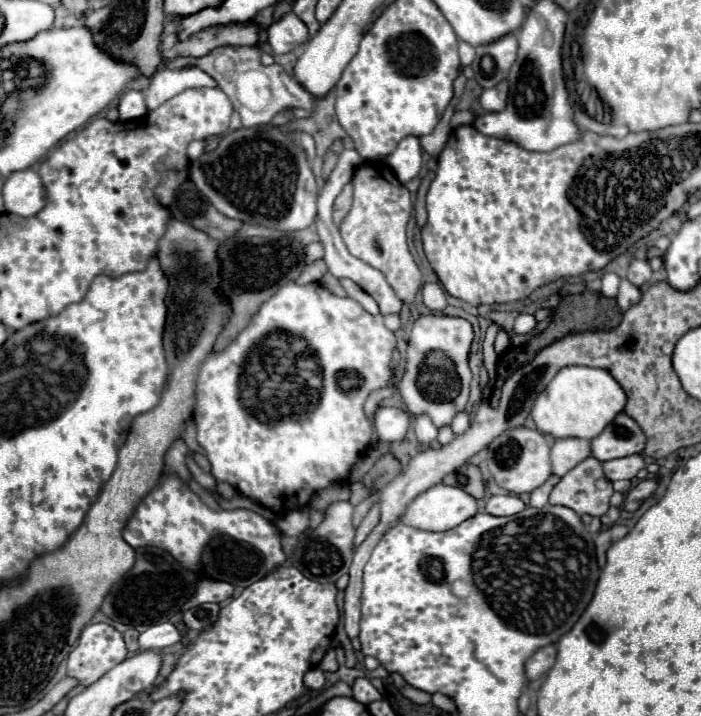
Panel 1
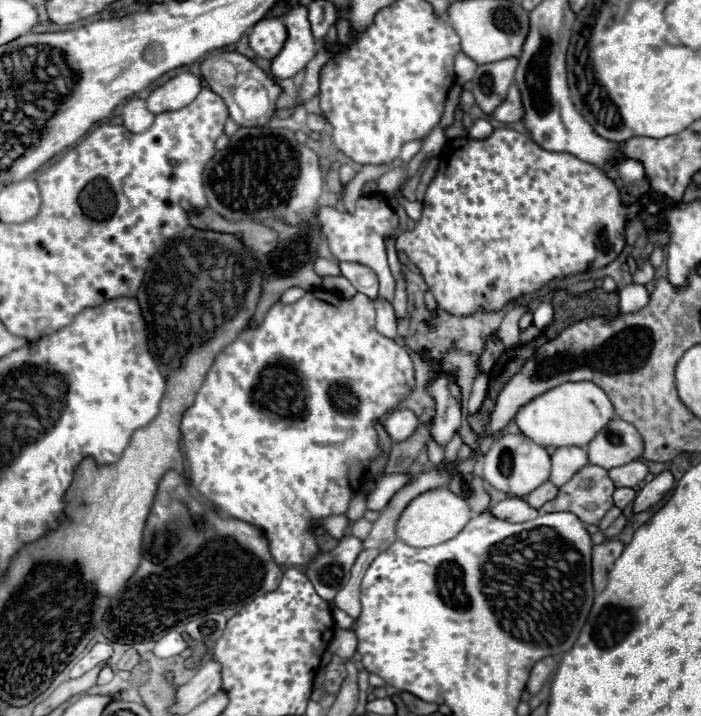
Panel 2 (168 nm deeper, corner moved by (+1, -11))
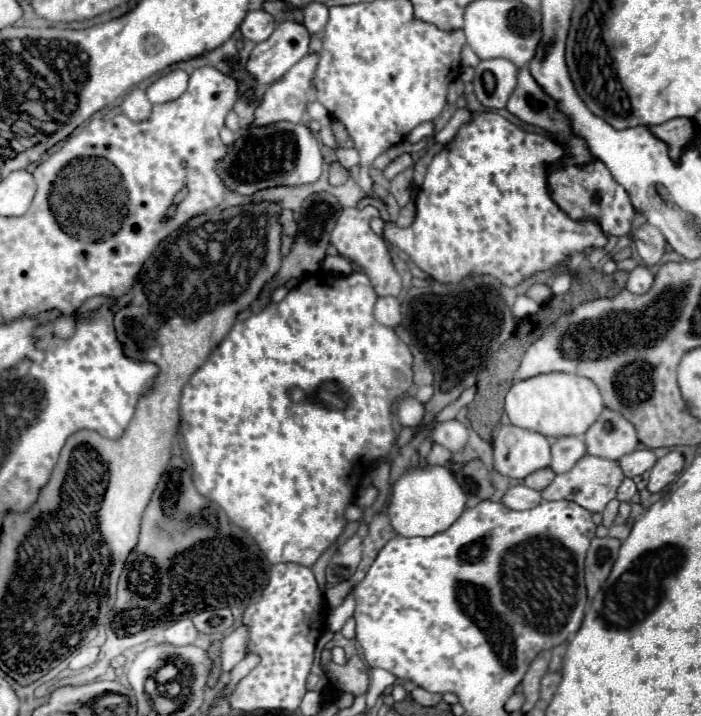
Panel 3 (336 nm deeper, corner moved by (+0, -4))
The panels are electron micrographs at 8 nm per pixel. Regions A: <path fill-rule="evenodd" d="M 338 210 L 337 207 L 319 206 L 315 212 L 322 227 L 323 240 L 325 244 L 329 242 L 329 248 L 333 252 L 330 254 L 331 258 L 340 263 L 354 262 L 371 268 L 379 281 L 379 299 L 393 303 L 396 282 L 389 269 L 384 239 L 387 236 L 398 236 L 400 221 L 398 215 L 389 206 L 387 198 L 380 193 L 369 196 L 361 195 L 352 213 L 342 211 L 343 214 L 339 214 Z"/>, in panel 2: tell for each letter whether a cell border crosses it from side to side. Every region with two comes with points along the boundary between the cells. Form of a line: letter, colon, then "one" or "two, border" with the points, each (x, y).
A: one

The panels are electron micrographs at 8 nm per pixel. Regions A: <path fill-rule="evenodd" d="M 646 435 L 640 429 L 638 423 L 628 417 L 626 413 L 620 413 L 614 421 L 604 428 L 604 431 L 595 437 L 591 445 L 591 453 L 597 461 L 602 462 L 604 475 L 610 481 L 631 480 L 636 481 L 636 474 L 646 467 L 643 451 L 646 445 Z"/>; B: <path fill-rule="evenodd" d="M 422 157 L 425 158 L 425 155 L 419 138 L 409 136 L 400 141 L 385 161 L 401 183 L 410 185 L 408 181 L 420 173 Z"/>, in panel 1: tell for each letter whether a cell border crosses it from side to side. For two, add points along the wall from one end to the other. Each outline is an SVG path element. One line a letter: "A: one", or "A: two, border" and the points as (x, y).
A: two, border (642, 454), (635, 453), (619, 458), (611, 458), (602, 463)
B: one

